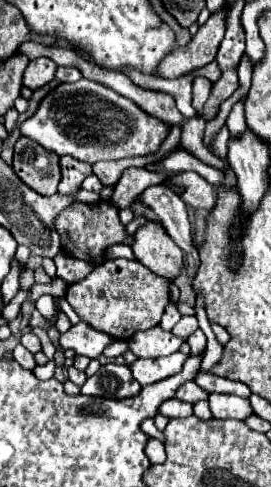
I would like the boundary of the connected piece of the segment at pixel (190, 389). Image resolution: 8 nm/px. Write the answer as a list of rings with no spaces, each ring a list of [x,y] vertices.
[[[193,380],[191,382],[185,382],[179,390],[177,390],[177,398],[183,400],[183,402],[189,402],[189,404],[195,404],[199,400],[207,400],[209,392],[203,392],[203,388],[199,388]]]

